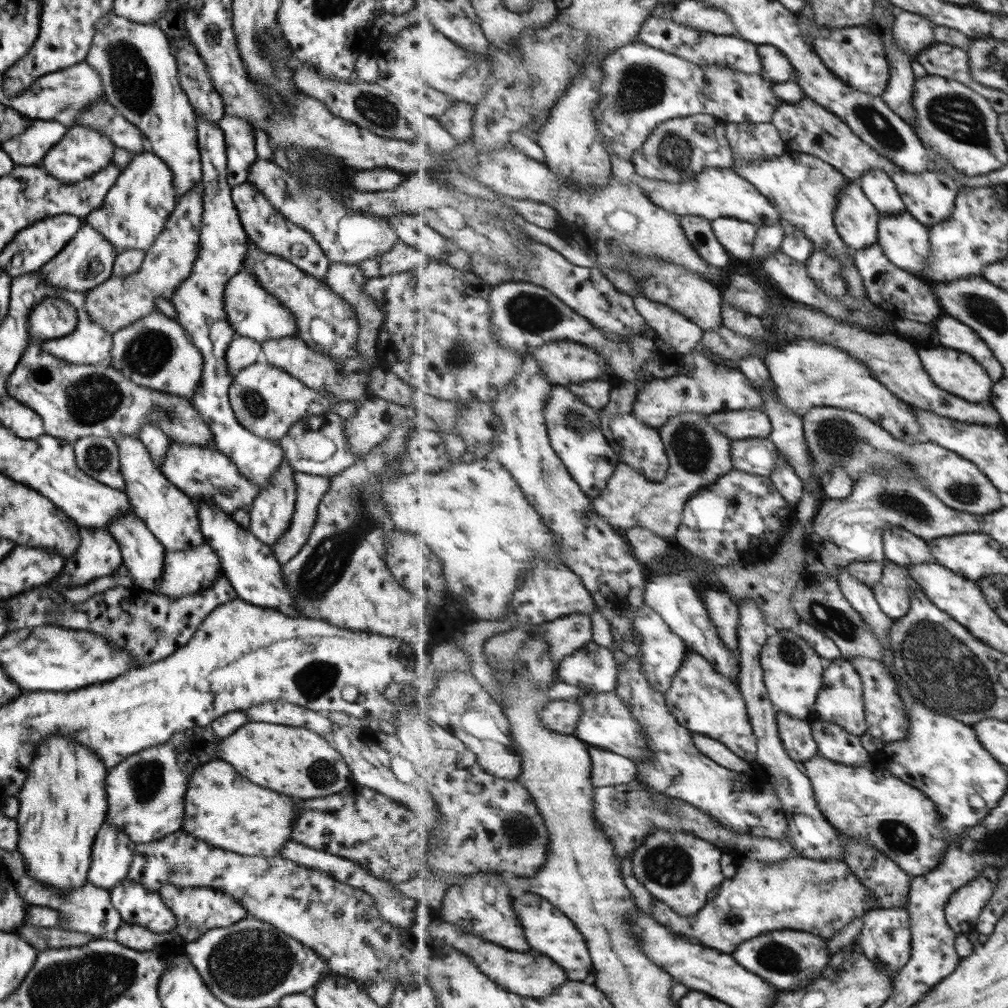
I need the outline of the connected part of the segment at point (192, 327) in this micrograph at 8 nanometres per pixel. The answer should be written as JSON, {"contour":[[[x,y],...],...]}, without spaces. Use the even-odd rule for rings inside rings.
{"contour":[[[196,118],[195,128],[202,172],[200,180],[204,188],[199,227],[200,247],[189,274],[171,294],[169,301],[175,309],[176,321],[202,356],[201,378],[191,401],[201,420],[206,422],[211,431],[213,448],[224,454],[245,478],[258,486],[258,492],[261,492],[270,476],[277,470],[283,457],[282,450],[277,441],[259,438],[235,420],[228,403],[228,386],[233,375],[228,374],[224,359],[229,342],[236,336],[236,332],[226,320],[223,308],[224,286],[227,280],[240,270],[247,250],[248,236],[230,197],[232,188],[226,181],[226,149],[221,129],[215,122],[207,122],[202,118]]]}

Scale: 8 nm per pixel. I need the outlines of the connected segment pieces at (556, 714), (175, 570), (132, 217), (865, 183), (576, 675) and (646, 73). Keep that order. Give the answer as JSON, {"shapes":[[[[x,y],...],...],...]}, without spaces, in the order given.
{"shapes":[[[[557,700],[549,701],[540,710],[540,719],[549,730],[573,735],[582,714],[582,706],[577,700]]],[[[206,542],[188,550],[165,551],[162,566],[156,594],[170,598],[196,594],[223,575],[217,555]]],[[[145,149],[143,153],[133,156],[129,164],[120,171],[119,176],[105,194],[101,206],[86,214],[83,219],[91,228],[101,234],[107,242],[110,242],[117,253],[124,250],[141,250],[145,252],[151,246],[157,234],[163,230],[165,221],[174,209],[176,199],[176,192],[172,183],[172,172],[155,154]]],[[[871,169],[864,172],[859,183],[869,200],[876,204],[881,214],[898,215],[907,211],[896,182],[889,176],[888,172],[881,169]]],[[[595,642],[576,650],[560,662],[557,669],[562,682],[574,684],[593,693],[609,693],[616,690],[620,668],[609,648]]],[[[639,40],[613,51],[605,59],[604,73],[605,80],[601,84],[603,98],[601,103],[594,108],[598,127],[603,136],[603,147],[608,149],[610,156],[617,155],[627,161],[632,161],[633,155],[641,151],[649,135],[669,119],[703,113],[723,118],[727,120],[727,123],[735,121],[738,123],[771,123],[776,108],[782,102],[773,91],[773,82],[761,74],[748,74],[733,68],[715,65],[713,68],[703,68],[703,65],[652,48]]]]}

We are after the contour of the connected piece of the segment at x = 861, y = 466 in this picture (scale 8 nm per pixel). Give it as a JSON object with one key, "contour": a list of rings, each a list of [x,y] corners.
{"contour":[[[815,407],[802,417],[810,455],[814,460],[813,474],[821,484],[826,472],[842,466],[855,481],[866,472],[887,476],[889,470],[904,464],[920,469],[916,476],[949,507],[975,515],[989,515],[1003,509],[996,484],[971,460],[941,446],[926,443],[908,443],[894,437],[868,416],[851,409],[837,407]]]}

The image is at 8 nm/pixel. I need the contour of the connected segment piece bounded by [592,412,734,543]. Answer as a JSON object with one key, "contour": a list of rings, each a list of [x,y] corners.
{"contour":[[[688,412],[668,420],[660,429],[670,467],[664,481],[650,481],[643,473],[632,470],[628,464],[620,463],[608,480],[601,496],[592,499],[593,507],[615,530],[623,533],[633,527],[647,528],[663,539],[675,543],[677,530],[684,519],[685,506],[689,498],[702,488],[715,484],[717,479],[734,470],[732,461],[732,438],[725,436],[707,414]]]}

